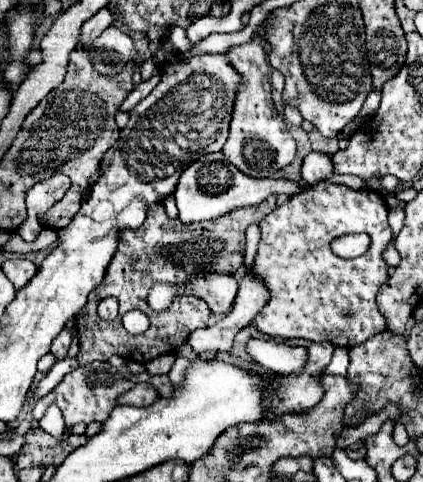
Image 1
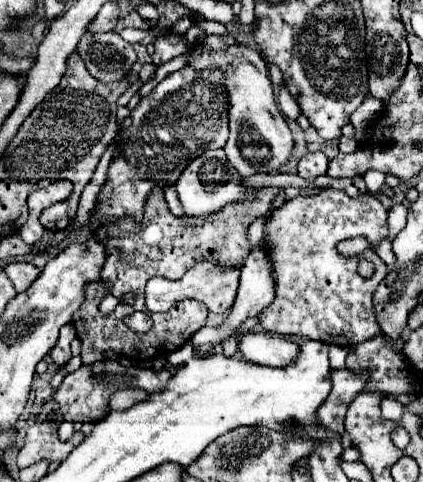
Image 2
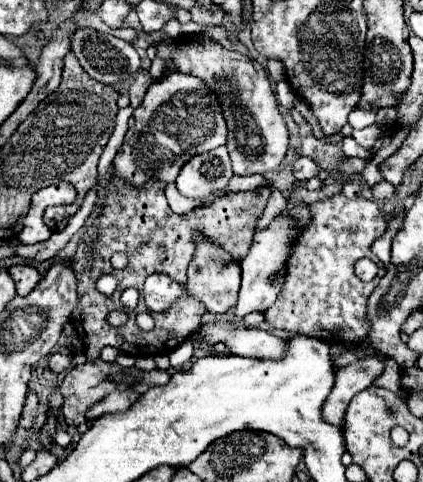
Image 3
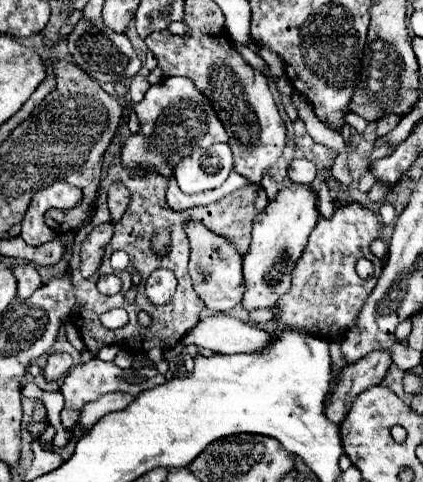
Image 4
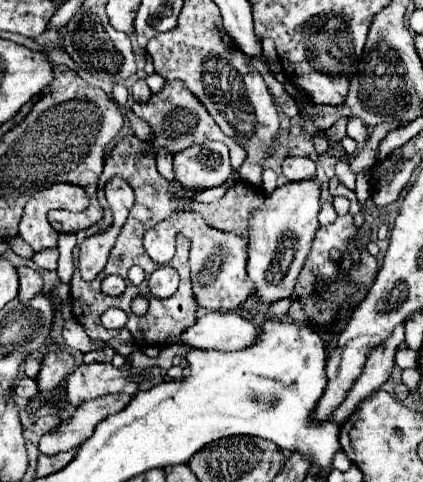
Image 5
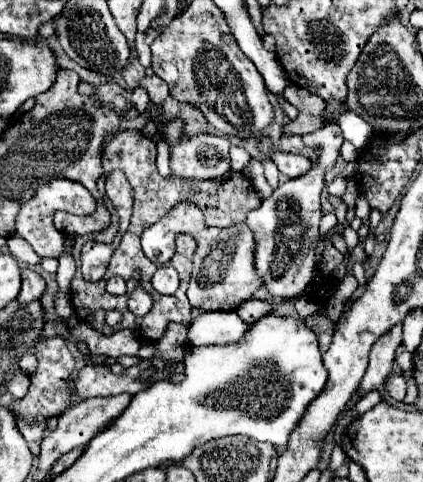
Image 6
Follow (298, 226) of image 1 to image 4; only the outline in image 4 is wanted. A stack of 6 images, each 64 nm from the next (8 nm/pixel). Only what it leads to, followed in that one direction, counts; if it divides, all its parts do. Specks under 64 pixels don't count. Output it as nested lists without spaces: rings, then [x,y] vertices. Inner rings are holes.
[[[350,204],[350,206],[346,206],[346,208],[336,208],[336,212],[334,212],[334,216],[332,216],[330,220],[318,220],[318,224],[316,224],[316,228],[314,228],[314,230],[312,230],[312,234],[310,234],[310,240],[308,240],[308,246],[306,246],[306,250],[304,250],[304,254],[302,254],[302,258],[298,260],[298,264],[296,264],[296,268],[294,268],[294,274],[292,274],[292,288],[290,288],[290,290],[286,292],[286,296],[282,296],[282,298],[278,300],[278,308],[280,308],[280,310],[278,310],[278,314],[276,314],[276,320],[278,320],[278,322],[280,322],[282,326],[286,326],[286,328],[296,328],[296,330],[304,330],[304,332],[312,332],[312,334],[316,334],[316,336],[322,336],[324,340],[334,340],[334,338],[340,338],[340,336],[344,336],[344,332],[346,332],[346,330],[350,330],[350,328],[352,328],[352,326],[356,324],[356,318],[358,318],[358,312],[360,312],[360,308],[362,308],[362,304],[364,304],[364,300],[366,300],[366,298],[370,296],[370,292],[372,292],[372,288],[376,286],[376,280],[378,280],[378,272],[382,270],[382,262],[380,262],[380,260],[378,260],[378,258],[376,258],[376,256],[374,256],[374,254],[370,252],[370,242],[378,238],[378,230],[380,230],[380,224],[378,224],[378,220],[376,220],[376,214],[374,214],[372,210],[368,210],[368,208],[364,208],[362,204]],[[360,258],[368,258],[368,260],[370,260],[370,262],[374,264],[374,270],[378,270],[378,272],[376,272],[376,274],[374,274],[372,278],[366,278],[366,280],[362,280],[362,278],[360,278],[360,276],[356,274],[356,262],[358,262]]]

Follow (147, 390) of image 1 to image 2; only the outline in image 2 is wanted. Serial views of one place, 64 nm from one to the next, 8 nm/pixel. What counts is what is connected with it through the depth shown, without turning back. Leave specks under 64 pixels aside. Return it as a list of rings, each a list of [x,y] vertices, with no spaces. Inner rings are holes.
[[[126,388],[126,390],[120,390],[120,392],[114,392],[112,394],[112,400],[110,400],[108,408],[110,410],[126,410],[132,404],[142,402],[146,398],[148,398],[148,394],[144,390],[140,390],[140,388],[134,388],[134,390],[132,388]]]

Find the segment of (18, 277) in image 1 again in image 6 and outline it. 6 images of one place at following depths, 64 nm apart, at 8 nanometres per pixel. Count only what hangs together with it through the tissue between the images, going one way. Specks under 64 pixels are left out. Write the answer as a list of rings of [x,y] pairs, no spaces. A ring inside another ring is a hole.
[[[22,268],[22,290],[18,296],[20,304],[30,304],[34,300],[40,300],[44,294],[44,278],[40,274],[36,274],[30,268]]]

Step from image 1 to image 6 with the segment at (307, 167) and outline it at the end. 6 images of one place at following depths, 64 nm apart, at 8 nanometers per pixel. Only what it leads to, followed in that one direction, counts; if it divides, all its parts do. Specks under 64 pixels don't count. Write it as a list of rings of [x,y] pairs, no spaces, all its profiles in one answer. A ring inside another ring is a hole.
[[[276,150],[270,154],[270,160],[278,166],[278,170],[282,174],[286,174],[288,178],[296,178],[296,176],[302,176],[302,172],[308,172],[312,168],[312,162],[304,156],[298,156],[298,154],[290,154],[290,152],[282,152],[282,150]]]

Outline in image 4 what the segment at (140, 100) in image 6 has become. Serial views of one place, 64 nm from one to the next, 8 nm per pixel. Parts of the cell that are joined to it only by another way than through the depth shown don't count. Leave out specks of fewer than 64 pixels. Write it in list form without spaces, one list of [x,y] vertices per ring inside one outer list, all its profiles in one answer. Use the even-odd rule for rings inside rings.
[[[140,74],[134,76],[132,82],[130,82],[130,100],[132,102],[140,102],[148,88],[150,88],[150,84],[148,84],[148,80],[144,76],[140,76]]]

